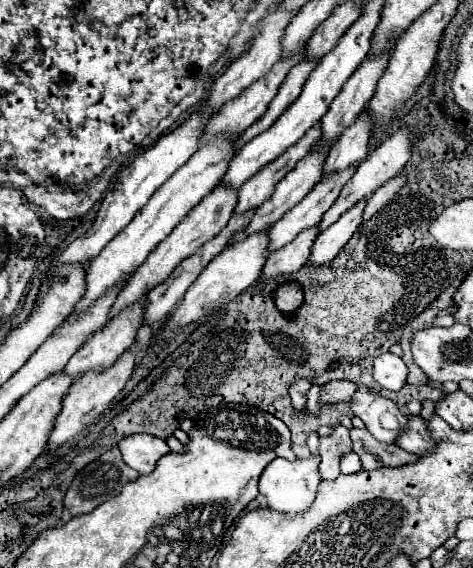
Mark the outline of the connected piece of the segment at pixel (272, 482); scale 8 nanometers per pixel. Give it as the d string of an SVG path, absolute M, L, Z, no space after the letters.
M306 457L306 459L296 459L296 461L286 461L286 459L274 459L262 473L260 477L260 493L266 497L268 507L278 513L286 513L290 517L296 517L300 513L308 511L308 505L312 505L312 497L316 497L316 487L320 483L318 475L318 457Z

